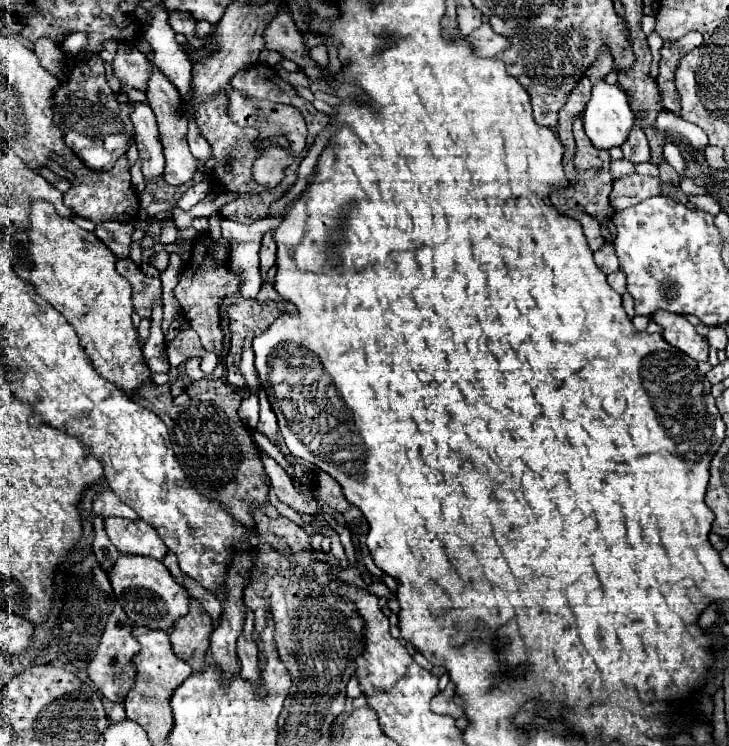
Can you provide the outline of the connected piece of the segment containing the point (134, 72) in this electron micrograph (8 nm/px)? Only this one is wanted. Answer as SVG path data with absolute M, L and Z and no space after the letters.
M120 43L112 63L110 63L114 75L120 79L120 83L146 91L146 81L148 81L148 57L142 55L136 45L128 45L128 43Z

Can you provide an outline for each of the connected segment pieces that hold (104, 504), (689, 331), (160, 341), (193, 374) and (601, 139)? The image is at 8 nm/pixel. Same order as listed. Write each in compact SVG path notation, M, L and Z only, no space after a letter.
M110 489L94 495L92 499L92 509L102 515L102 517L126 517L126 519L138 519L136 511L132 511L124 501L120 501Z
M666 311L666 321L656 321L656 323L660 323L660 327L664 329L662 337L672 347L680 349L682 353L686 353L694 361L706 361L708 359L710 345L708 345L706 337L698 335L694 325L684 315L676 315L676 313Z
M154 319L154 325L150 329L150 337L148 341L142 345L142 355L144 355L144 363L148 365L148 369L152 373L168 373L170 365L168 365L168 357L164 351L164 335L160 331L160 319Z
M194 357L194 359L188 359L186 363L184 363L184 371L186 371L186 375L190 377L190 379L204 379L202 377L202 371L198 369L198 365L200 365L200 359L198 357Z
M598 79L596 87L592 87L582 119L588 139L598 149L622 145L634 125L626 93L618 85L610 85L604 79Z

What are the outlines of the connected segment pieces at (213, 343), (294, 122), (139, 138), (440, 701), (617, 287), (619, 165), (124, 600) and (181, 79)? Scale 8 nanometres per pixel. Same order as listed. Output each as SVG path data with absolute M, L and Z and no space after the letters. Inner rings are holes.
M189 263L179 276L178 285L174 289L174 297L178 299L180 307L182 307L182 315L190 321L192 329L198 333L202 347L206 351L212 353L222 353L222 331L218 329L218 305L220 305L220 297L225 297L237 292L240 288L238 278L229 271L225 266L205 267L202 264L196 265L189 270Z
M226 91L228 115L236 125L254 125L260 129L260 137L288 135L292 151L300 153L306 145L306 123L302 113L292 105L278 105L270 101L256 101L244 93Z
M134 103L134 111L130 115L134 125L134 141L142 159L142 173L146 179L158 179L164 173L164 153L158 137L156 117L148 103Z
M446 687L444 691L440 691L440 693L432 699L432 711L434 711L434 713L450 715L450 717L454 717L454 719L464 717L464 711L462 711L460 707L454 707L452 693L454 693L454 689L450 689L450 687Z
M620 269L608 275L608 283L610 283L610 287L612 287L616 293L620 293L620 295L622 295L624 289L626 289L626 279L624 279L624 273L622 273Z
M616 159L616 161L610 163L610 171L612 171L614 179L620 179L628 173L634 173L634 165L628 159Z
M118 555L114 565L110 565L108 569L108 579L118 599L118 605L124 609L128 619L136 625L168 631L172 623L180 615L186 615L188 611L186 589L172 579L170 571L158 559L142 557L142 555Z
M156 3L152 9L150 29L144 33L146 41L152 45L152 61L166 71L170 81L178 87L180 95L190 103L192 97L192 63L174 39L174 31L168 25L168 13L162 3Z

